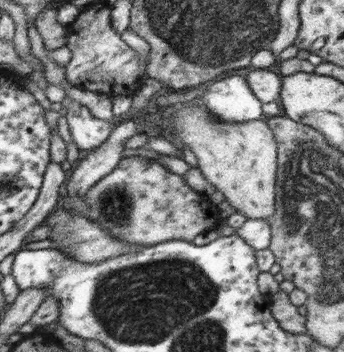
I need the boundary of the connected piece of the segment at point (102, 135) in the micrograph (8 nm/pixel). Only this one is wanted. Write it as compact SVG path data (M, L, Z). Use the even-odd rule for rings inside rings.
M67 96L61 100L62 112L69 123L70 139L81 154L88 153L103 144L110 135L114 123L95 118L89 110Z

